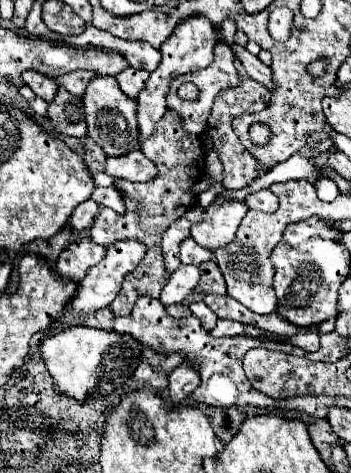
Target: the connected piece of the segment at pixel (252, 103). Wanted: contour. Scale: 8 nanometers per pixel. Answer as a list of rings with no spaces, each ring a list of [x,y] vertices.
[[[235,60],[235,68],[239,70],[243,82],[241,86],[237,88],[231,88],[231,90],[223,90],[215,102],[213,102],[213,108],[211,108],[211,114],[209,114],[209,124],[207,124],[207,132],[211,134],[213,138],[213,146],[219,150],[219,156],[221,156],[221,162],[223,162],[223,188],[243,188],[247,186],[253,178],[261,176],[263,170],[257,168],[257,162],[255,158],[245,150],[245,146],[241,146],[241,140],[233,134],[233,128],[231,128],[231,120],[239,114],[245,113],[258,113],[269,104],[269,90],[259,84],[257,80],[249,78],[249,74],[245,72],[243,64],[239,60]]]

